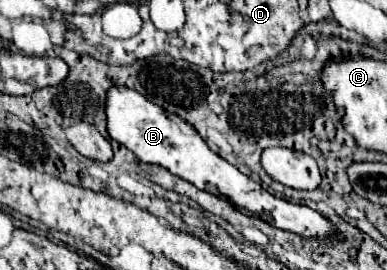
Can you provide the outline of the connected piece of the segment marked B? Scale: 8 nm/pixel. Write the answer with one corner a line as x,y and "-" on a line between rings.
109,87
105,99
105,113
107,113
107,133
111,135
111,139
125,145
143,163
161,165
173,175
193,183
197,189
217,197
225,197
241,213
269,221
277,229
285,229
303,237
337,237
335,225
327,221
321,213
305,205
295,205
285,199
273,197
259,183
243,175
239,169
235,169
231,163
221,159
217,153
213,153
207,147
207,143
201,139
201,135
187,121
181,121
181,125
175,123
173,119
167,117
167,113
159,105
153,105
141,93
129,87

